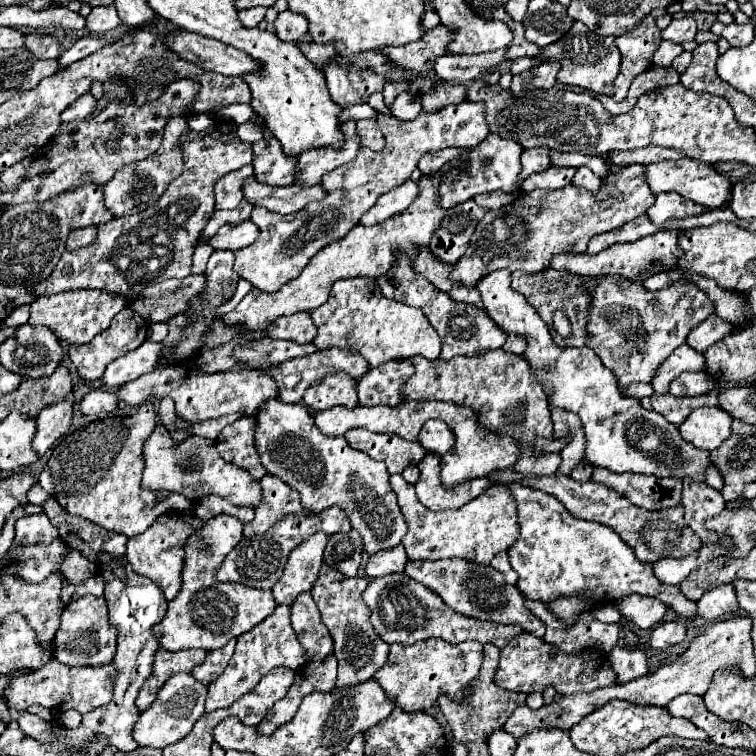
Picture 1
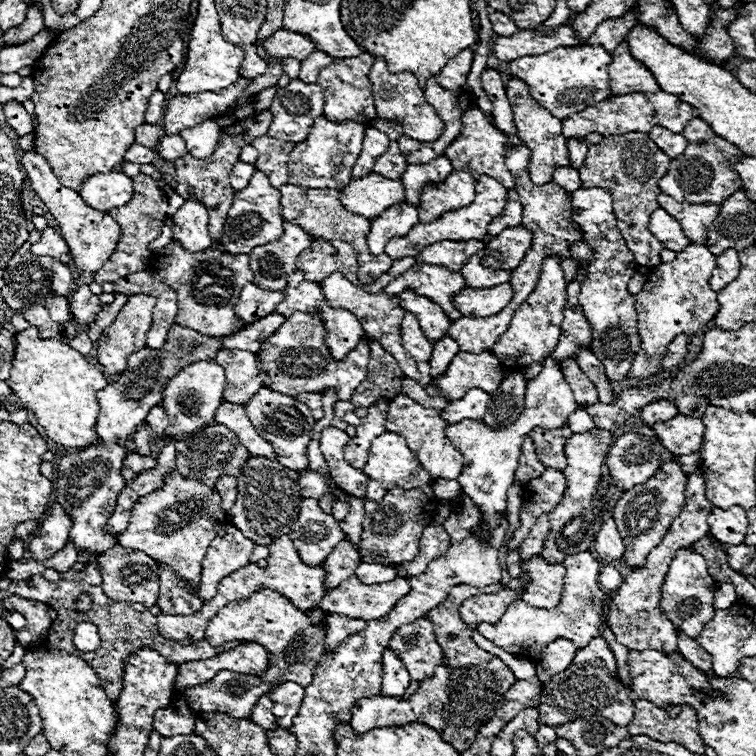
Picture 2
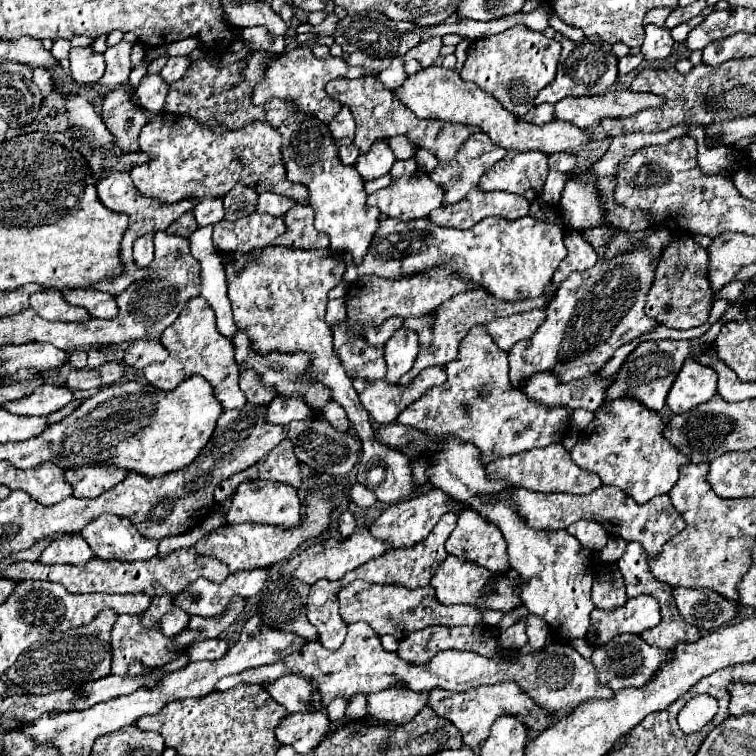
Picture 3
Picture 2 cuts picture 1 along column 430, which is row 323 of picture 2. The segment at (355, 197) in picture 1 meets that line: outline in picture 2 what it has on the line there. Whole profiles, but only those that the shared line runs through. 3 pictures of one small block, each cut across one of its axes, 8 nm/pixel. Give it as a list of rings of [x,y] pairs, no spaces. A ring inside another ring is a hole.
[[[134,294],[128,298],[128,302],[124,304],[124,308],[120,310],[120,314],[116,316],[116,320],[104,328],[100,340],[96,340],[96,360],[106,368],[108,374],[120,374],[126,370],[126,358],[144,348],[144,336],[150,330],[152,324],[152,310],[154,310],[156,300],[152,296],[146,294]]]

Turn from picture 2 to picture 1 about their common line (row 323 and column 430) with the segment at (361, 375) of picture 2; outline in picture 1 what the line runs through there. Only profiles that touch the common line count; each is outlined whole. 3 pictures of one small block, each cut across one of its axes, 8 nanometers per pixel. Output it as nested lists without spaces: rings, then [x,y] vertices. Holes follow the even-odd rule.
[[[398,254],[398,262],[394,264],[394,268],[390,268],[386,274],[382,274],[376,282],[386,298],[406,302],[410,306],[420,308],[426,314],[426,318],[430,320],[430,324],[434,326],[434,330],[438,332],[438,336],[442,340],[440,356],[446,360],[450,360],[452,356],[458,356],[458,354],[474,356],[482,350],[500,348],[508,338],[508,334],[504,330],[494,326],[494,320],[482,308],[478,308],[474,304],[466,304],[466,302],[456,302],[448,294],[430,286],[430,282],[426,282],[422,276],[416,276],[412,270],[412,264],[402,254]]]

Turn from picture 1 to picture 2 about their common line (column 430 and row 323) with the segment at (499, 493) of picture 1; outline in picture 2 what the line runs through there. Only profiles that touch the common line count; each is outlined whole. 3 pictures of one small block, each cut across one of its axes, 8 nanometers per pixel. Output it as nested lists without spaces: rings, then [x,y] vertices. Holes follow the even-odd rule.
[[[548,256],[542,262],[542,272],[540,272],[540,280],[536,288],[520,304],[510,328],[502,334],[498,344],[492,348],[492,354],[506,368],[512,368],[512,370],[522,370],[524,366],[532,362],[542,362],[556,348],[560,340],[560,324],[562,324],[564,306],[566,306],[566,278],[562,270],[562,258]]]

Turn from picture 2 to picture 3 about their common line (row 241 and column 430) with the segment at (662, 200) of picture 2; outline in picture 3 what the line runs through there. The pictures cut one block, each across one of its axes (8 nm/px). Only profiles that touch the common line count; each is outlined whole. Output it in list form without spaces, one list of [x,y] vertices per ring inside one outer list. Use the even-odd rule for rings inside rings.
[[[514,682],[478,686],[474,690],[466,690],[466,692],[458,692],[458,694],[450,694],[450,690],[430,690],[428,706],[434,708],[438,712],[438,716],[450,720],[460,730],[466,746],[478,746],[482,740],[486,740],[494,718],[498,718],[502,714],[514,714],[514,716],[522,718],[522,722],[530,730],[544,730],[544,728],[552,726],[552,714],[538,708],[532,702],[532,698],[528,698]]]

